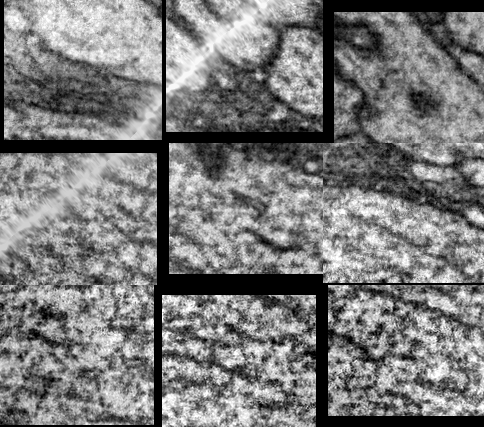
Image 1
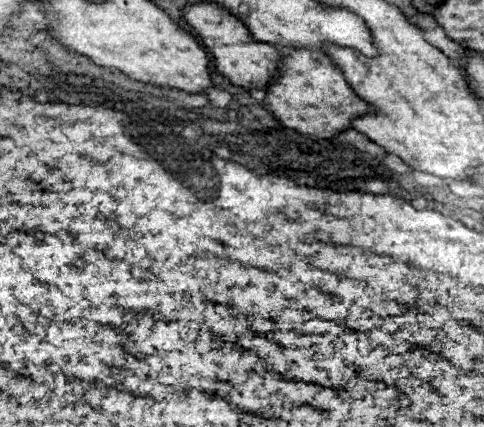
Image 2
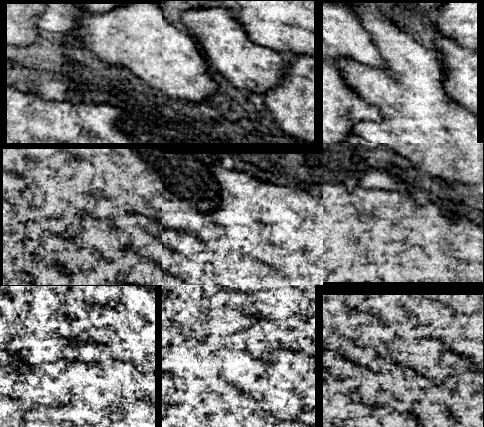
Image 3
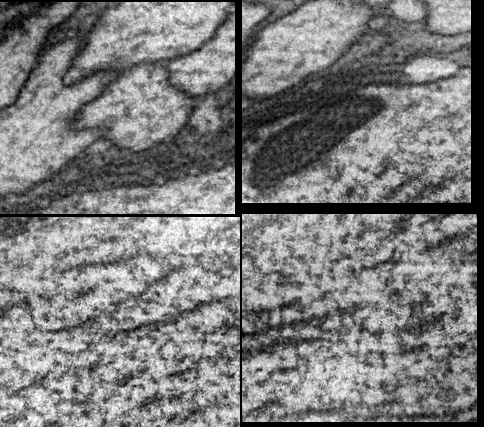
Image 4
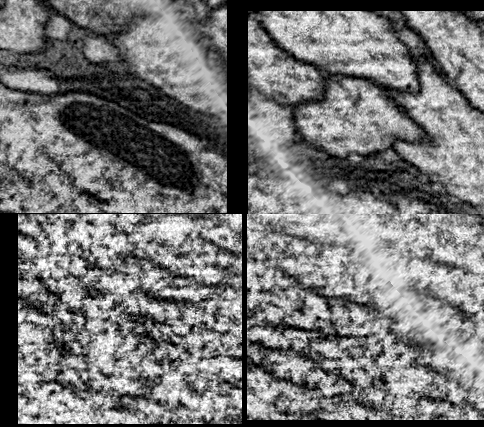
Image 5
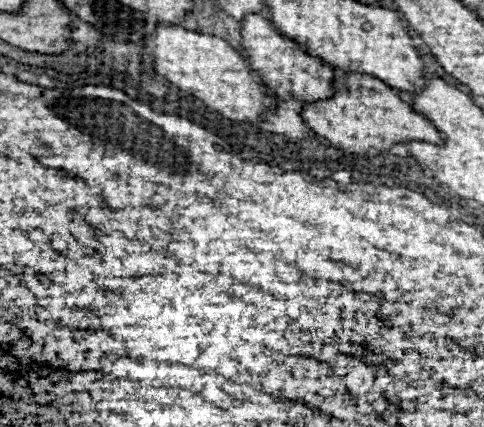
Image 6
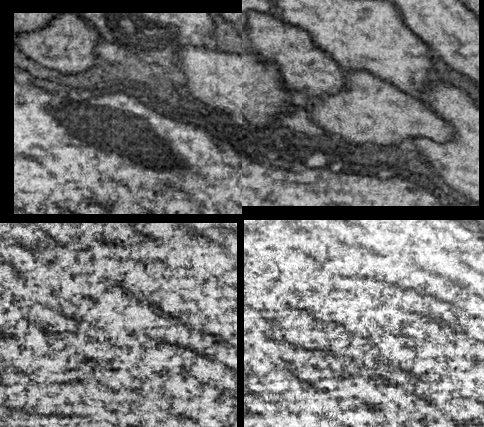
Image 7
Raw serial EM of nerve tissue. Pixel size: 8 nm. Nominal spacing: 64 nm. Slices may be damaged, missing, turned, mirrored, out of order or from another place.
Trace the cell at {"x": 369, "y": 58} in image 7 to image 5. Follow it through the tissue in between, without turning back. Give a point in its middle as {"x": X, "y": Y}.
{"x": 316, "y": 26}

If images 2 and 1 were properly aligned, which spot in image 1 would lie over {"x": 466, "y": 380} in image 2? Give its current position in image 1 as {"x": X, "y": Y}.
{"x": 475, "y": 364}

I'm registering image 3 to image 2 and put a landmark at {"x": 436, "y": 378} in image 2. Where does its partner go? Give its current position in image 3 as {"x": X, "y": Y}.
{"x": 434, "y": 388}

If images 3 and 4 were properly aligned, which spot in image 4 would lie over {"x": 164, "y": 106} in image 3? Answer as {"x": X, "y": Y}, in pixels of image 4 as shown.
{"x": 297, "y": 95}

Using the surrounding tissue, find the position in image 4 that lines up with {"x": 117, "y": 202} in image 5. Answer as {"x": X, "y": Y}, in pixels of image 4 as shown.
{"x": 341, "y": 188}

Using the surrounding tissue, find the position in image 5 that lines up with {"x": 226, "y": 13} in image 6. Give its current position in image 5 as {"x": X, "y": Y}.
{"x": 206, "y": 8}

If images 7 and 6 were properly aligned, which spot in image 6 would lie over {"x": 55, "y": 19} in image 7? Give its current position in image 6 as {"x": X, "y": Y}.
{"x": 41, "y": 7}

